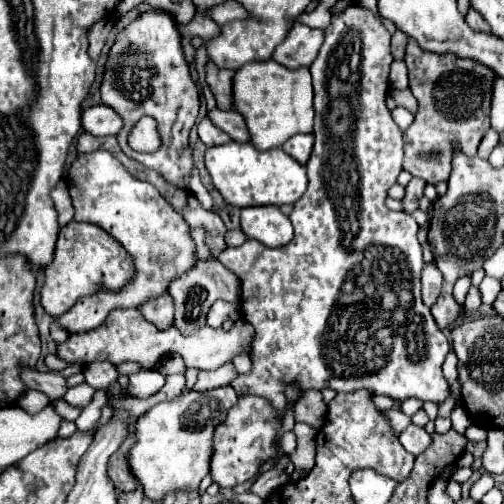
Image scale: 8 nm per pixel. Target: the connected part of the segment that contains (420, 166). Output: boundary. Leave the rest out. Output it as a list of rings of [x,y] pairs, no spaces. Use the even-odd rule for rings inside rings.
[[[410,40],[408,48],[406,48],[406,56],[404,62],[408,66],[410,72],[410,90],[418,100],[418,112],[414,122],[410,124],[410,128],[404,132],[404,170],[408,170],[412,176],[424,178],[428,184],[438,184],[442,180],[448,180],[448,154],[450,154],[450,138],[456,136],[460,138],[460,146],[468,156],[476,156],[478,144],[484,138],[484,134],[490,128],[490,104],[492,104],[492,92],[490,92],[490,84],[494,86],[494,80],[498,76],[494,76],[492,68],[486,68],[484,64],[478,64],[474,60],[462,60],[460,56],[436,56],[436,52],[426,52],[422,48],[418,48],[416,40]],[[436,152],[436,156],[424,160],[424,158],[416,158],[414,154],[432,154]]]

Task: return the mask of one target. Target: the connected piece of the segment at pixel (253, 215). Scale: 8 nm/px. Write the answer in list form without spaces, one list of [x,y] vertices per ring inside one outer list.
[[[252,206],[242,208],[240,228],[246,238],[254,238],[268,248],[280,248],[292,240],[290,218],[278,206]]]

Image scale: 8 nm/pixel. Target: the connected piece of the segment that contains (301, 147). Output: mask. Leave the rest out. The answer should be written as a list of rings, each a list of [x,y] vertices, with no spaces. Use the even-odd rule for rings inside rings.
[[[296,134],[290,140],[286,140],[282,144],[282,150],[286,154],[290,154],[294,160],[298,160],[300,164],[306,164],[310,152],[312,152],[312,144],[314,144],[314,136],[312,134]]]

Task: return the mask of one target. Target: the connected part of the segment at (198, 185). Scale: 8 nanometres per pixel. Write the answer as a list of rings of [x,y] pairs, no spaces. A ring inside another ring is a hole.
[[[196,167],[192,170],[189,188],[191,188],[190,191],[194,194],[204,209],[213,210],[213,200],[206,187],[202,184]]]

